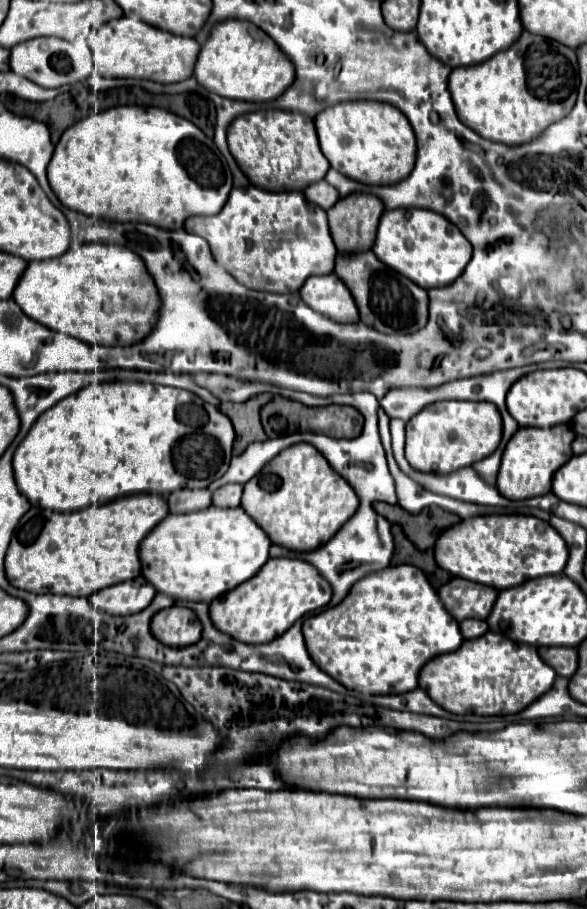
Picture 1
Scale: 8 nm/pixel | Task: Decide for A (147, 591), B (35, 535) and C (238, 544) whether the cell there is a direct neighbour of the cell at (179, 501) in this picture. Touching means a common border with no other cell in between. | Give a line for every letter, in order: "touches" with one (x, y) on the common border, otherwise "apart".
A: apart
B: touches (167, 505)
C: touches (190, 511)

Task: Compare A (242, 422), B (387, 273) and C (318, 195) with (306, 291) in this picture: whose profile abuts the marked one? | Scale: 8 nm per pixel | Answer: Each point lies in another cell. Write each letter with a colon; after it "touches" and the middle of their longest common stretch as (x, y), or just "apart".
A: apart
B: touches (349, 291)
C: apart

